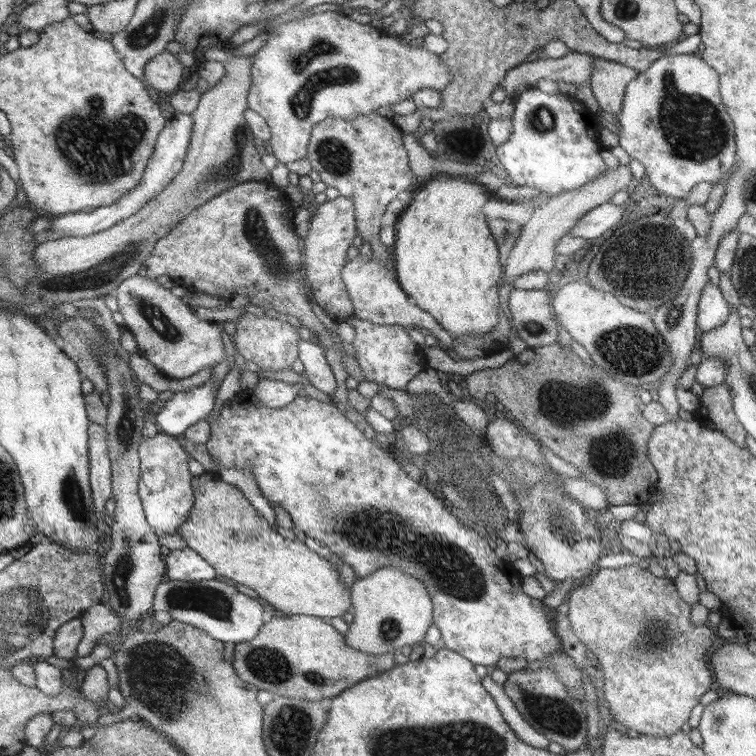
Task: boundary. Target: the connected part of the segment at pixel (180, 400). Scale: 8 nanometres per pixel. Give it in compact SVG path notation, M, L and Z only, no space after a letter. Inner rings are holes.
M210 379L199 388L187 392L177 392L171 399L160 403L158 415L153 415L153 422L159 432L178 437L189 426L207 420L214 406L213 382Z

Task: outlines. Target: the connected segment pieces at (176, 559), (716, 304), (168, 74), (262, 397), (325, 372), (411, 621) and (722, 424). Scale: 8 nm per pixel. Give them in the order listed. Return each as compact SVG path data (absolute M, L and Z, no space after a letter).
M184 547L165 552L168 580L211 580L216 572L198 554Z
M710 281L707 286L700 292L699 311L697 313L697 328L701 329L702 334L705 331L711 331L714 328L720 327L730 315L729 301L719 288L713 285Z
M167 51L157 53L143 67L142 79L152 91L173 92L181 80L183 65Z
M259 379L252 393L258 398L260 404L277 409L289 404L296 396L303 394L303 391L302 383L286 384L277 380Z
M300 340L299 358L305 377L315 389L331 397L335 392L335 380L325 360L325 350L313 340Z
M388 566L355 580L351 588L354 617L343 635L345 643L367 656L397 653L403 646L413 647L423 640L425 630L431 624L431 601L419 580Z
M725 382L707 389L703 389L701 401L698 401L693 419L705 428L717 429L724 433L739 448L745 447L744 436L746 432L736 420L731 405L729 389Z

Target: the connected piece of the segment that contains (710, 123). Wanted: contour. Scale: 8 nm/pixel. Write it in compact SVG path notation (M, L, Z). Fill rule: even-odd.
M680 52L679 54L663 55L657 60L654 60L643 72L640 72L635 79L633 79L624 92L623 104L617 114L619 124L618 129L618 143L628 156L633 160L637 160L639 164L643 165L644 182L645 185L653 186L658 194L671 196L671 198L683 199L690 194L690 191L700 183L717 183L725 180L733 171L736 165L736 135L735 125L732 123L731 117L727 114L725 107L721 104L720 94L717 90L718 74L716 69L710 65L705 64L703 59L695 58L695 54Z

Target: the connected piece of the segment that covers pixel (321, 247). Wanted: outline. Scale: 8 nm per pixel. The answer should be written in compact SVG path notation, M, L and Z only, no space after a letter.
M339 195L317 207L313 216L310 216L307 235L302 241L305 276L310 286L310 296L315 300L314 304L322 308L337 323L343 322L354 310L341 277L341 270L347 263L346 250L355 234L355 222L356 207L353 201L349 200L349 197Z

